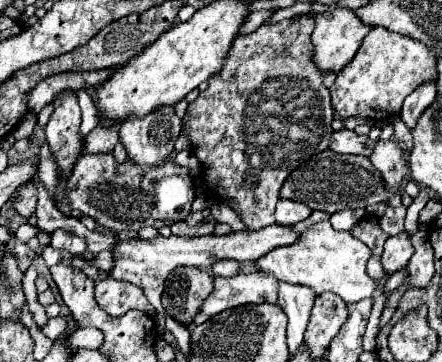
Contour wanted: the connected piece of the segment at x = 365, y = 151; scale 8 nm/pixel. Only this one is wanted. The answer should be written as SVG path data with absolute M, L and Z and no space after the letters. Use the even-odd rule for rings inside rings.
M342 128L332 132L330 140L330 150L336 154L360 154L360 156L370 156L372 148L376 142L372 142L368 136L358 136L354 130Z

